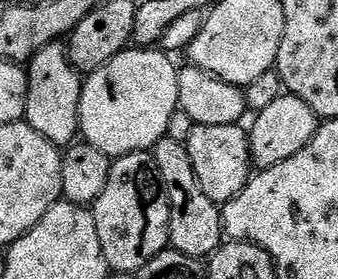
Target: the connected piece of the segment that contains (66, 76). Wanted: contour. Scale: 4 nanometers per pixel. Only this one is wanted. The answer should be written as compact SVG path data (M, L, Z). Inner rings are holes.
M53 42L40 48L40 52L30 59L26 75L28 104L24 121L36 128L36 132L40 132L40 136L44 136L44 140L52 145L69 147L80 134L80 96L84 81L83 75L70 62L69 49L62 42Z

